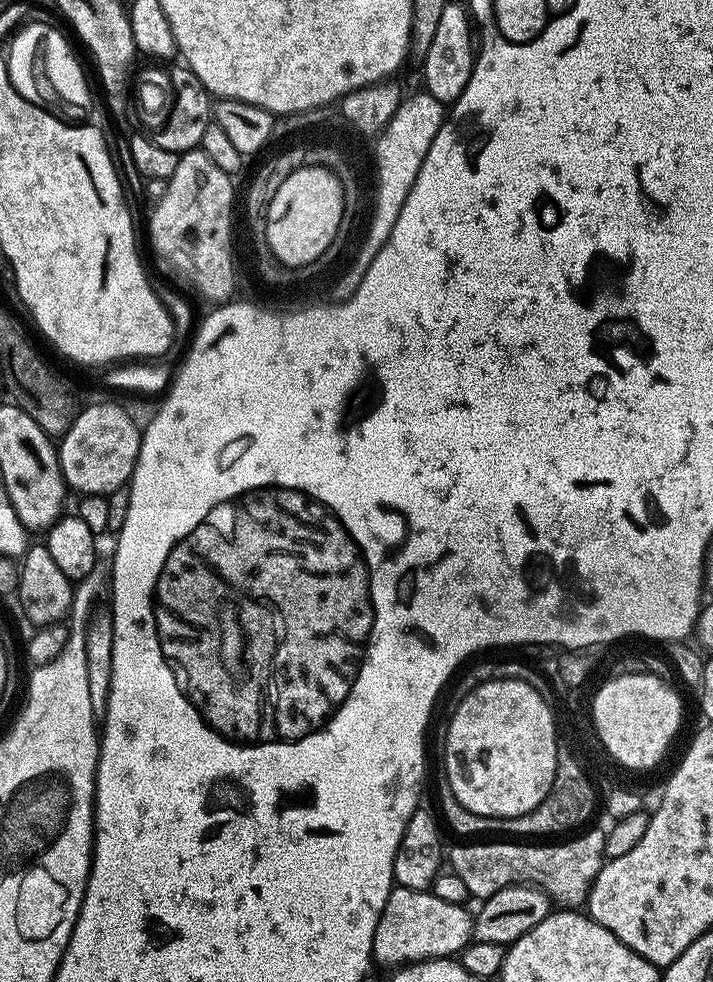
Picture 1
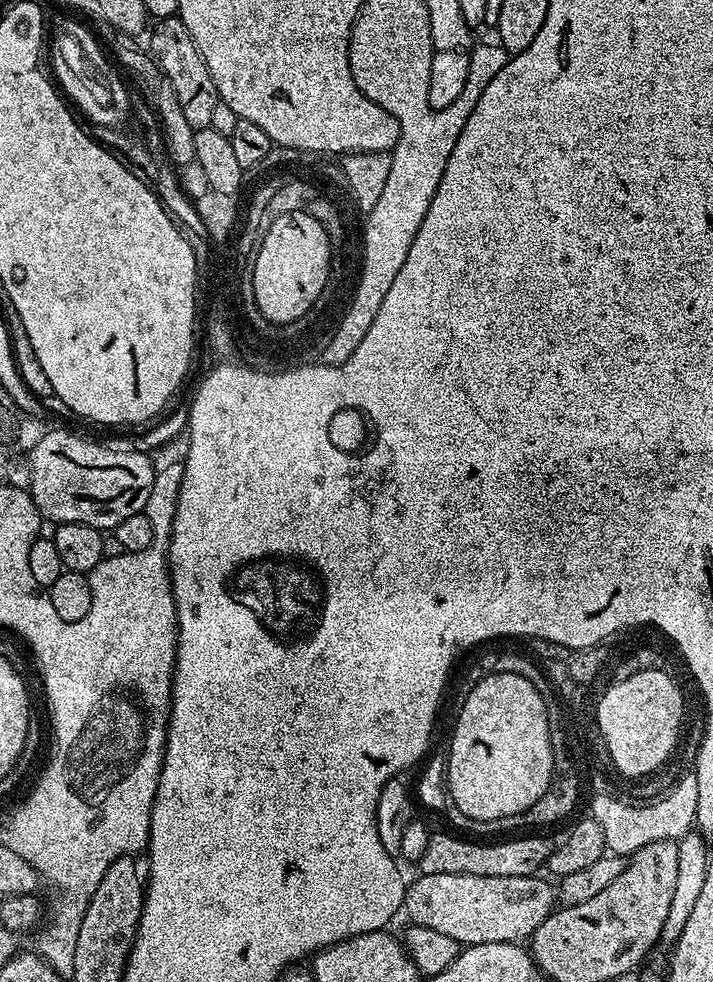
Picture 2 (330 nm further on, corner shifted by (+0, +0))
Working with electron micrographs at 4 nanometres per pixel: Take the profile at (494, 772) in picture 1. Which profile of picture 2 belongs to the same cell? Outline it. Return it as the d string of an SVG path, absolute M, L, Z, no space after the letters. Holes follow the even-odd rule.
M494 672L488 676L481 676L477 679L474 687L468 689L467 695L463 697L464 705L460 708L460 713L456 716L456 729L452 732L452 745L446 751L446 759L448 761L448 787L447 795L450 797L452 804L457 813L466 818L488 820L507 818L510 815L522 814L524 811L530 810L534 802L538 802L545 794L547 787L551 784L552 768L555 766L555 759L551 750L551 730L548 726L546 705L542 700L542 695L538 689L530 682L526 682L526 678L522 678L513 672Z

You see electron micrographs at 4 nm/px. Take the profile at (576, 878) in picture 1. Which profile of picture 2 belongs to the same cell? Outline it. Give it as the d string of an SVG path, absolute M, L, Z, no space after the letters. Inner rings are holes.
M432 832L430 842L426 842L426 854L418 862L419 871L423 874L478 874L486 878L510 878L511 876L535 876L548 863L548 856L552 853L553 845L547 844L540 836L526 836L530 834L520 834L515 838L500 838L495 842L497 844L479 844L481 842L476 838L466 838L463 840L460 836L451 836L448 832Z

